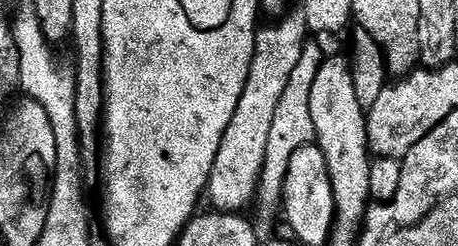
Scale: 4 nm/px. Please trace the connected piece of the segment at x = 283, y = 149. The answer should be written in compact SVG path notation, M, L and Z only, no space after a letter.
M308 41L303 46L301 61L297 61L297 69L293 69L293 77L289 77L289 85L281 96L281 105L277 105L277 117L273 117L273 129L269 129L269 145L265 149L265 165L259 178L257 192L257 208L263 215L271 215L280 210L285 189L285 173L289 173L289 160L297 149L308 146L314 140L313 117L309 117L309 92L313 89L313 80L317 77L317 69L321 69L325 52Z

